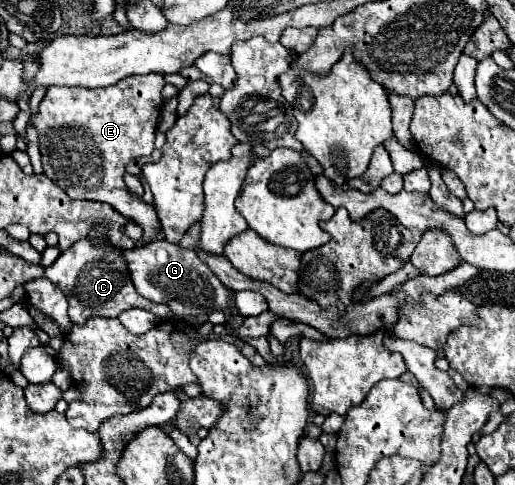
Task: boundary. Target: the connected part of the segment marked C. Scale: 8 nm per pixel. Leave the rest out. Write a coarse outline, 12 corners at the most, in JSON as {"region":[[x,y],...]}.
{"region":[[87,239],[45,269],[69,317],[119,317],[169,307],[141,297],[113,247]]}

